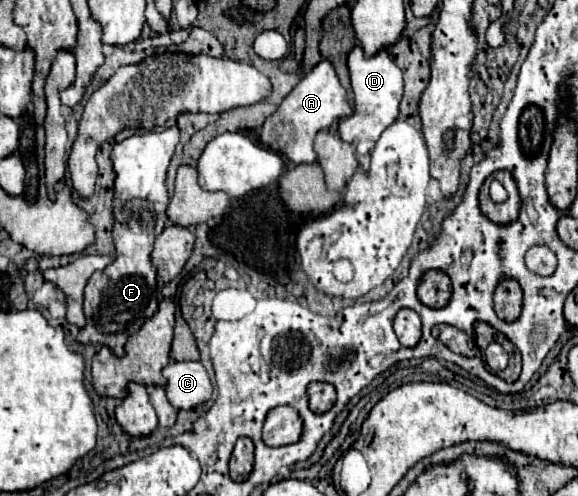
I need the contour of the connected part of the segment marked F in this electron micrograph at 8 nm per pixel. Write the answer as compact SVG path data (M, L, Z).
M179 129L135 133L113 147L115 169L115 199L113 199L113 237L117 259L91 275L85 287L85 317L87 325L79 331L79 343L107 345L117 357L125 355L127 339L157 311L157 267L151 261L155 239L167 225L169 193L165 187L167 167L179 143Z

